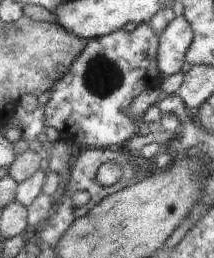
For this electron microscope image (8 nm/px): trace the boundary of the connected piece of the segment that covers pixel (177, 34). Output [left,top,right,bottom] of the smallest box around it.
[157,16,193,80]

